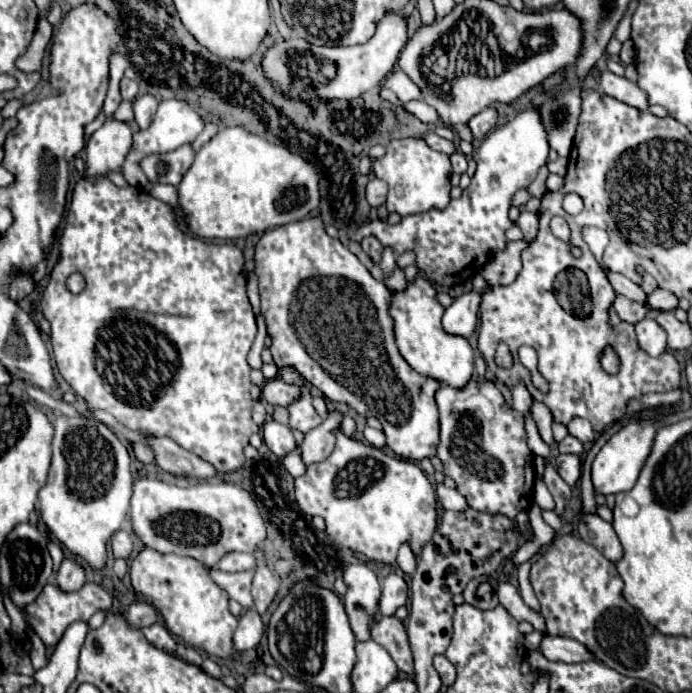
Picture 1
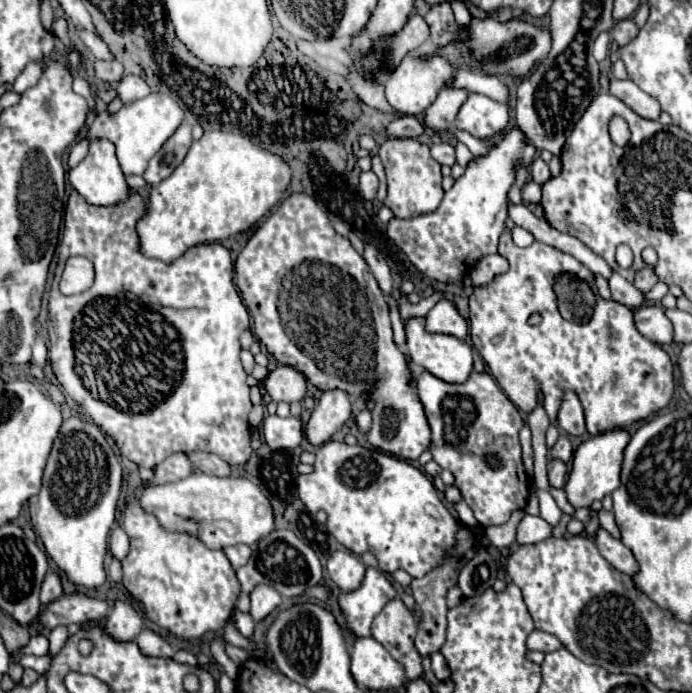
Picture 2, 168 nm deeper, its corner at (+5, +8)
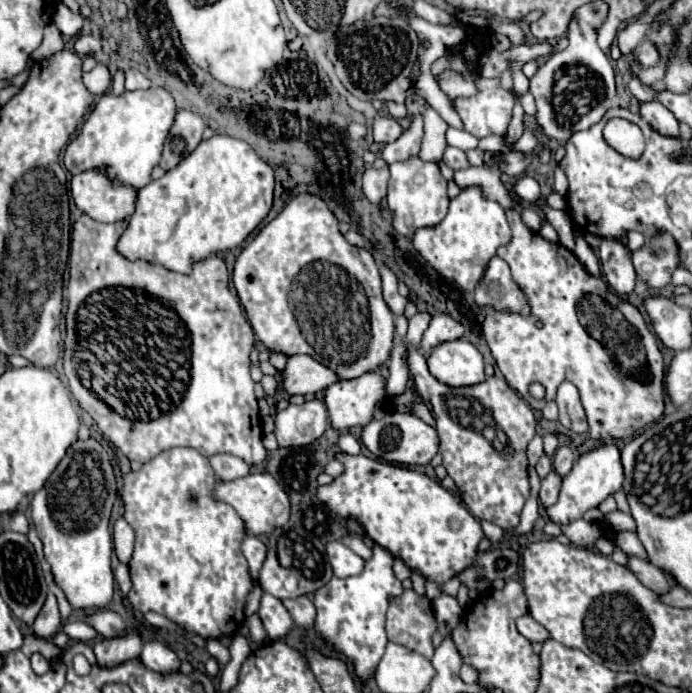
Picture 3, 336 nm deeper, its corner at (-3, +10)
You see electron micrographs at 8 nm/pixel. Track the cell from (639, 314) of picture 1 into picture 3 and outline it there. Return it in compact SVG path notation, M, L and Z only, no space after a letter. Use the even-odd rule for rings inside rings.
M614 238L600 242L600 272L614 292L626 296L636 286L636 272L630 262L630 250Z

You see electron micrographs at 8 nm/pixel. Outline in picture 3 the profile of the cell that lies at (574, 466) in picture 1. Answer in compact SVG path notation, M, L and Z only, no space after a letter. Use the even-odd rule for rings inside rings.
M554 470L542 480L542 486L540 486L540 494L538 494L538 500L544 508L552 506L556 500L558 500L558 490L562 486L562 478L558 478L558 474L554 474Z

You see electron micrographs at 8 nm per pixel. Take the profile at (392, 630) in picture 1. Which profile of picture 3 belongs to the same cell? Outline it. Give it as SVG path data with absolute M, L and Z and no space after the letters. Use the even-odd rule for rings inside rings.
M412 588L404 590L390 602L386 618L386 634L390 642L418 650L426 658L432 658L432 636L436 628L438 622L430 600L418 596Z

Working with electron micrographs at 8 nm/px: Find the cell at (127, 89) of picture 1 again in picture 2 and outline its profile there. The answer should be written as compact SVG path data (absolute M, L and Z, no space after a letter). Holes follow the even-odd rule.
M96 60L96 76L108 84L118 84L118 80L122 80L122 76L124 76L124 68L118 60L114 60L114 62Z

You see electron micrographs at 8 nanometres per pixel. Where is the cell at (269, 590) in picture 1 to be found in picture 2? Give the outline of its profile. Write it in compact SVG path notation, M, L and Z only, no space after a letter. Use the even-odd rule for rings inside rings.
M258 584L252 592L250 592L250 600L252 600L252 608L250 614L254 620L262 620L266 618L282 600L282 596L266 584Z

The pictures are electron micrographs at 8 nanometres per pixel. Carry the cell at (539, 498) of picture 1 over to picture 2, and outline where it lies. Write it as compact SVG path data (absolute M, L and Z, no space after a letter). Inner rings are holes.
M536 489L536 494L539 502L539 515L542 516L548 524L556 526L558 520L560 520L560 516L562 516L562 510L556 506L556 502L549 492Z

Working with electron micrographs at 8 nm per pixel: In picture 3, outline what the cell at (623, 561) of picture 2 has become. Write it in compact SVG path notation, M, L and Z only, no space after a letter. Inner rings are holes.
M628 558L628 568L636 574L636 578L650 588L652 592L656 592L658 596L670 592L670 580L664 576L664 572L660 568L656 568L650 562L642 562L640 558Z

